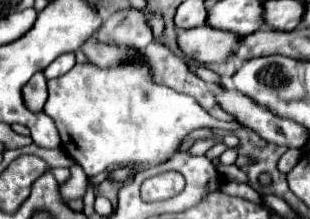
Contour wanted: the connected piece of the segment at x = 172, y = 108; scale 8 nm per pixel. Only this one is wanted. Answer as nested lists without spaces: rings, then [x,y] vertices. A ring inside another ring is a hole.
[[[121,60],[111,68],[101,68],[91,62],[75,64],[65,76],[49,80],[49,98],[43,110],[53,118],[59,130],[61,148],[85,170],[89,178],[109,170],[113,164],[119,166],[115,170],[109,170],[109,182],[125,182],[129,176],[135,176],[141,170],[167,162],[179,150],[183,138],[195,128],[235,131],[240,127],[236,121],[213,122],[213,118],[209,118],[209,114],[193,98],[177,94],[169,86],[157,84],[153,80],[151,68],[145,62],[139,62],[137,66],[137,62],[133,60]]]

